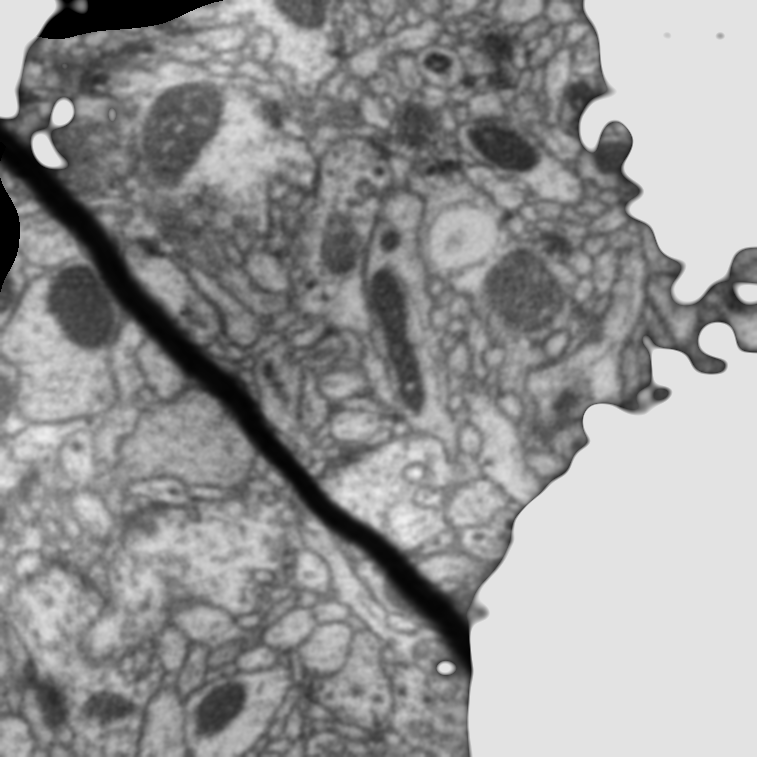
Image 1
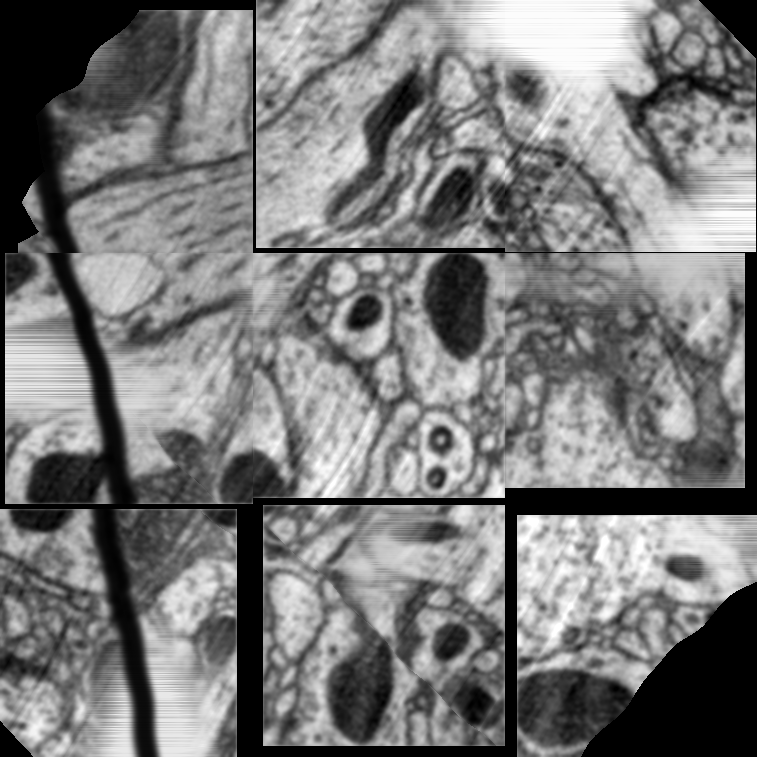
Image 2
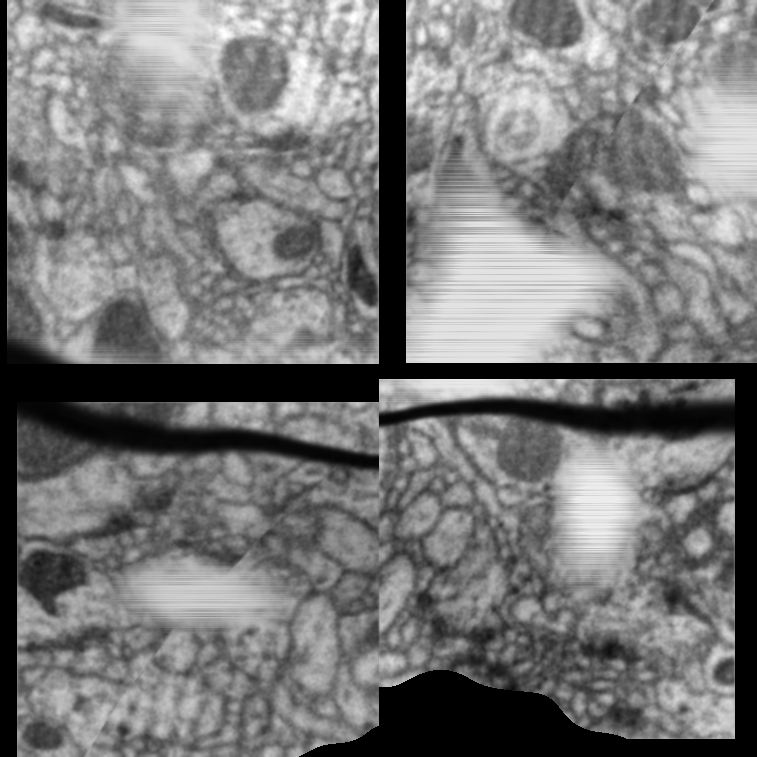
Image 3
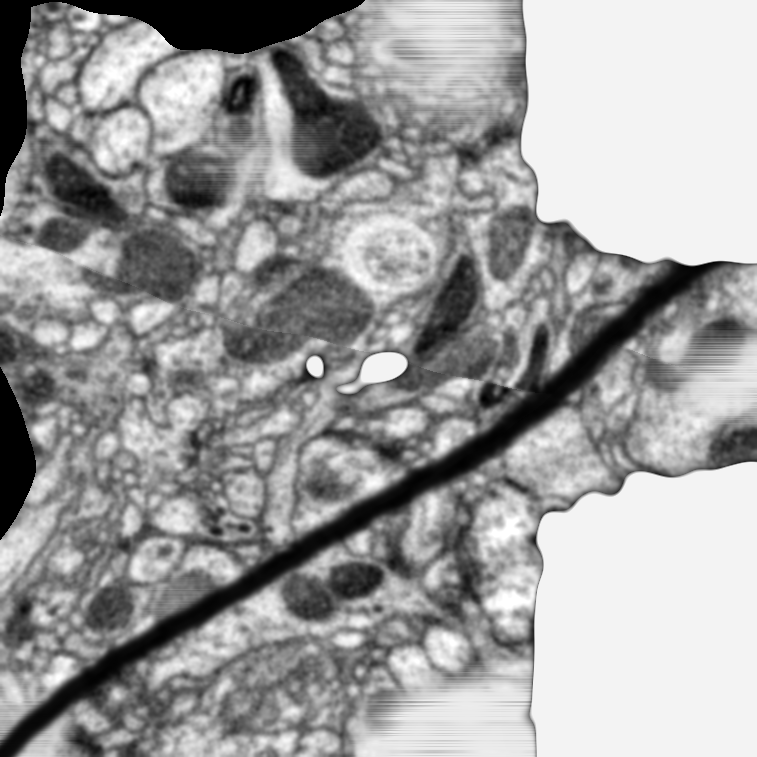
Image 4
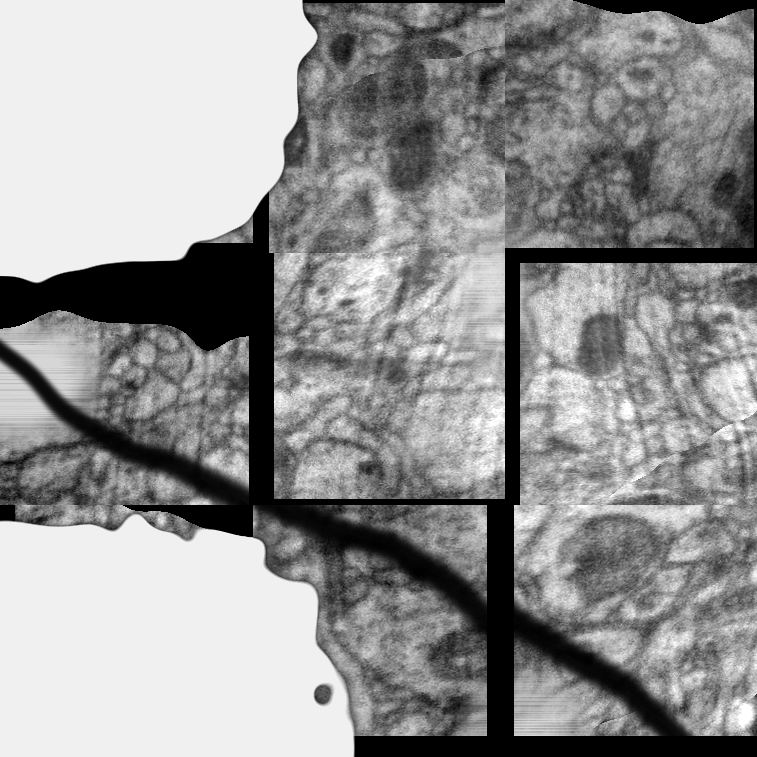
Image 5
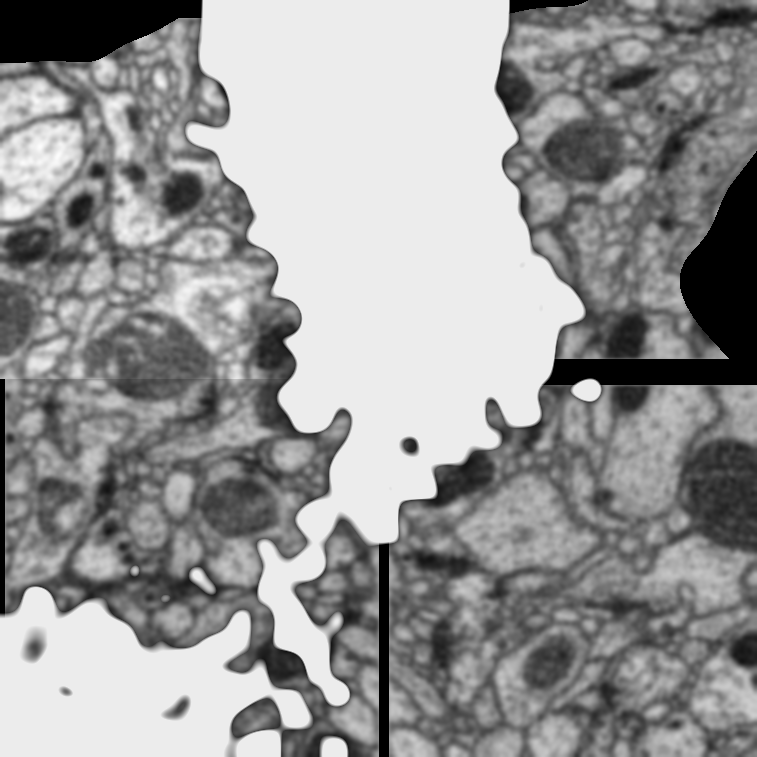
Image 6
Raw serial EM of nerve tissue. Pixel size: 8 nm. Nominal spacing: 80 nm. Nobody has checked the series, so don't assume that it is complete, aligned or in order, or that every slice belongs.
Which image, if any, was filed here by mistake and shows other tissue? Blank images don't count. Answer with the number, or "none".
2

